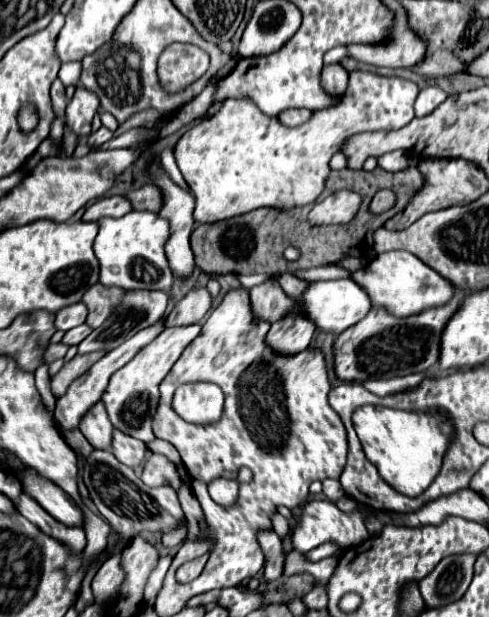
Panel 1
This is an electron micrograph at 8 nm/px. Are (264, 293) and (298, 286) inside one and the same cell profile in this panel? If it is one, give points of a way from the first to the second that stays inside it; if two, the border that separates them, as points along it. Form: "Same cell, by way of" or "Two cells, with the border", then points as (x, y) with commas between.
Two cells, with the border (276, 277), (277, 282), (279, 282), (279, 284), (281, 285), (281, 288), (290, 297), (299, 299)

